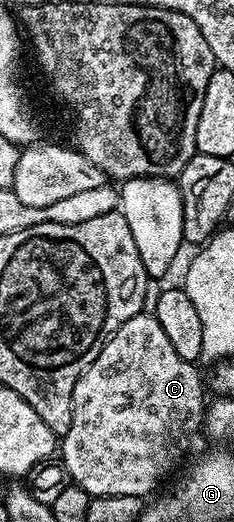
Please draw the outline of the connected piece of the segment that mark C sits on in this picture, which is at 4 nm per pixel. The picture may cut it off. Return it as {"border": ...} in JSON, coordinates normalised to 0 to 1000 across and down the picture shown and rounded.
{"border":[[[607,602],[526,617],[483,634],[483,642],[453,651],[440,670],[423,670],[423,686],[372,701],[372,709],[321,732],[312,749],[312,784],[303,785],[303,824],[256,837],[252,843],[252,881],[295,902],[295,918],[308,925],[333,927],[380,952],[402,950],[594,950],[632,952],[632,943],[654,943],[671,935],[671,925],[769,885],[791,874],[791,864],[808,858],[808,849],[825,843],[838,828],[855,830],[876,803],[876,784],[885,780],[885,743],[868,734],[868,720],[842,715],[846,699],[821,690],[765,686],[748,678],[748,669],[731,665],[731,655],[714,649],[714,640],[697,640],[697,625],[645,602]]]}

